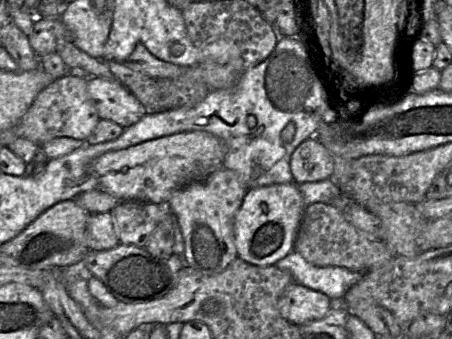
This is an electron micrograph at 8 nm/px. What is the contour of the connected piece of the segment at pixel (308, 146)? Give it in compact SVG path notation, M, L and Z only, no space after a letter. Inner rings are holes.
M313 136L295 149L290 159L290 170L295 184L332 178L333 155Z

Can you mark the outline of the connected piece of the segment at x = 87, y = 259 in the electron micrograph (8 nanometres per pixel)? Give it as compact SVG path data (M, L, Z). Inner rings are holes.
M118 244L108 250L89 251L81 260L81 264L85 274L99 279L114 298L125 304L146 303L163 297L175 286L179 272L185 266L182 255L172 253L166 258L158 258L149 254L144 247L124 244Z

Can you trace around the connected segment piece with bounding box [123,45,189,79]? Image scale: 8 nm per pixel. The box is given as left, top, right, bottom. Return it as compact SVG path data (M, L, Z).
M142 45L137 46L123 63L130 69L155 79L175 79L189 69L159 60Z

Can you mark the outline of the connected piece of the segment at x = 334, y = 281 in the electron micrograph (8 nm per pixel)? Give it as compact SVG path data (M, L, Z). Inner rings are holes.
M295 251L273 265L288 272L295 283L320 291L333 301L339 301L365 274L339 266L315 266Z

